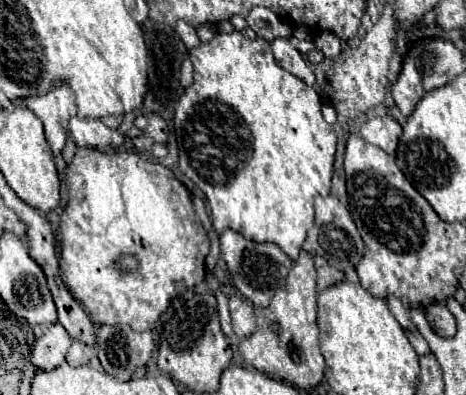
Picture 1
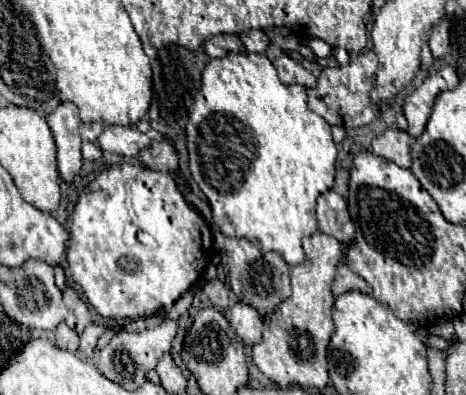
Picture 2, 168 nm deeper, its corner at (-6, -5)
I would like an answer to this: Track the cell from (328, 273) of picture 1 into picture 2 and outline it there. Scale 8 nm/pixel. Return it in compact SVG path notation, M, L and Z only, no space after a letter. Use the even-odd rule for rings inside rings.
M340 264L336 280L334 280L334 286L332 286L332 294L338 298L340 294L352 292L352 290L358 290L358 292L364 292L364 294L372 294L372 288L368 286L368 282L364 282L358 274L354 274L346 264Z

